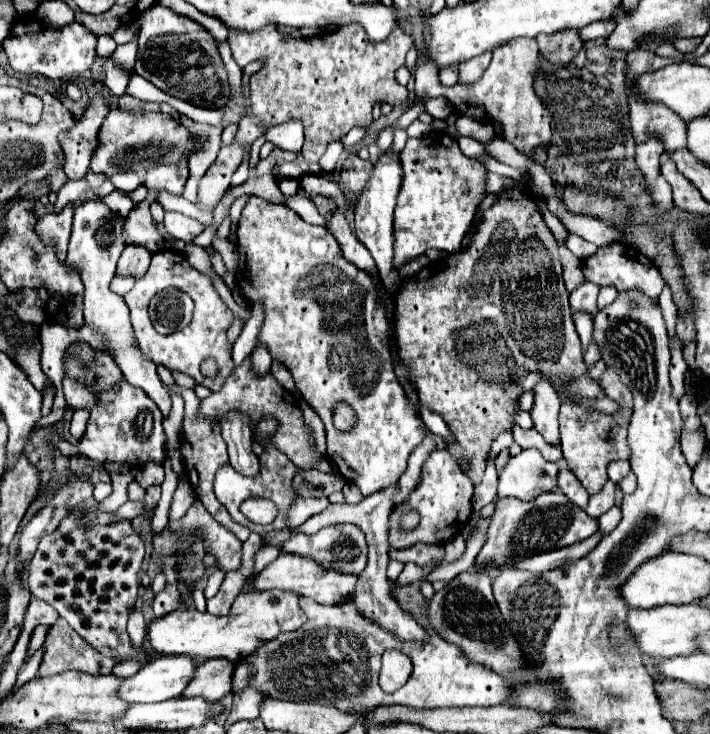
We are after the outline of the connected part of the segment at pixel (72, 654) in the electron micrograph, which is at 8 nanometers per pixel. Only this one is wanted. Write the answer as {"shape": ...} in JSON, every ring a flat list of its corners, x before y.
{"shape":[[63,618,49,628,45,636,45,654,37,676,55,676,67,670,85,670,91,674,111,674,123,658,105,656,87,644]]}

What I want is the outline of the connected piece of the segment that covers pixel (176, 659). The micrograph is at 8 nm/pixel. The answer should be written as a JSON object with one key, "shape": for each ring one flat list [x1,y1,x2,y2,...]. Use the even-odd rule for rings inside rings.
{"shape":[[159,656,135,676,125,678,119,696,127,702,163,702,179,698,195,678,197,660,191,656]]}

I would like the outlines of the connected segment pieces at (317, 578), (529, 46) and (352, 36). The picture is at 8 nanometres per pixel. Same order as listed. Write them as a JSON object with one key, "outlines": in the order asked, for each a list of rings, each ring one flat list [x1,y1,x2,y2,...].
{"outlines":[[[279,554,273,564,263,568,263,572,253,576,249,582,255,586,255,590,289,590,297,596,309,596,319,604,339,604,347,600,347,596,353,598,355,580,357,576,339,576,339,572,327,572,317,564,311,564,311,560,303,560,303,556]],[[519,38,495,48,493,60,479,82,455,84,449,88,439,82,439,68,427,56,425,48,421,48,421,54,425,56,425,60,415,70,415,92,427,92,427,96,445,96,461,116,501,122,501,138,511,142,523,154,531,154,535,146,547,144,551,140,551,112,533,88,535,72,539,72,539,52,535,40]],[[351,22,343,24,335,32,323,32,313,38,301,38,301,40,285,40,287,32,279,32,277,28,261,28,259,32,229,32,229,46,233,52,233,58,239,66,247,66,253,60,265,60,265,68,251,76,251,108,239,122,237,138,231,146,223,146,219,150,217,160,211,164,207,174,201,178,199,184,199,204,207,210,215,210,221,198,225,196,231,176,237,170,237,166,243,160,243,142,253,142,259,138,259,134,265,128,283,124,291,118,301,120,305,126,305,144,303,144,303,158,307,162,319,162,319,158,325,154,325,148,329,142,341,140,351,128,367,128,373,118,371,110,377,100,383,100,391,106,407,106,407,88,401,86,395,80,397,68,405,64,405,56,409,48,413,46,413,36,401,28,395,26,393,32,383,42,369,40,367,32,361,28,361,24]]]}

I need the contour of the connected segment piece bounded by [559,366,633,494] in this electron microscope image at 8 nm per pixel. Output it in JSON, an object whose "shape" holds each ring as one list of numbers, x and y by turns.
{"shape":[[607,366,607,370,603,372,603,378,599,380,599,386,603,388,607,398,617,400,619,412,603,414,595,408,571,404,571,402,561,404,561,412,559,412,559,424,561,424,559,430,561,430,565,464,579,478,579,482,583,484,583,488,589,494,601,492,603,484,609,480,607,466,613,460,629,460,631,458,631,448,627,444,627,426,629,426,631,412,633,412,633,396,629,392,629,388,619,380,619,374,613,366]]}

